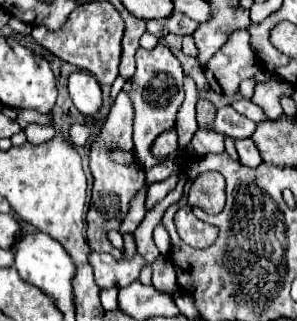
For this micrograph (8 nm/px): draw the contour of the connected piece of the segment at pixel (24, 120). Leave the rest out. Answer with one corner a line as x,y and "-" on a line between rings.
20,111
20,115
18,115
16,121
18,121
20,129
24,130
30,123
38,123
38,125
50,123
50,115
40,115
38,111

